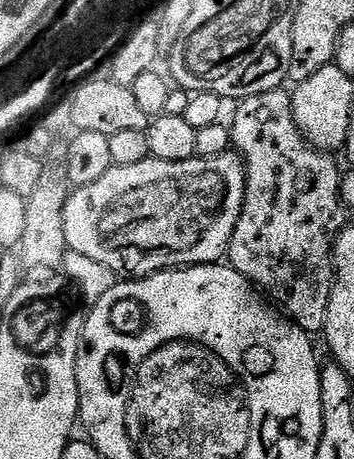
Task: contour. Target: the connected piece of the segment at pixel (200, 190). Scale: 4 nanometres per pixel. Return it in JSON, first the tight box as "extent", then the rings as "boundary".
{"extent":[64,152,245,279],"boundary":[[[228,152],[212,158],[194,157],[188,162],[170,162],[150,157],[141,164],[112,164],[109,172],[93,184],[70,191],[64,204],[66,249],[80,253],[128,279],[148,278],[159,270],[215,264],[226,255],[233,228],[241,216],[245,192],[243,160]]]}

